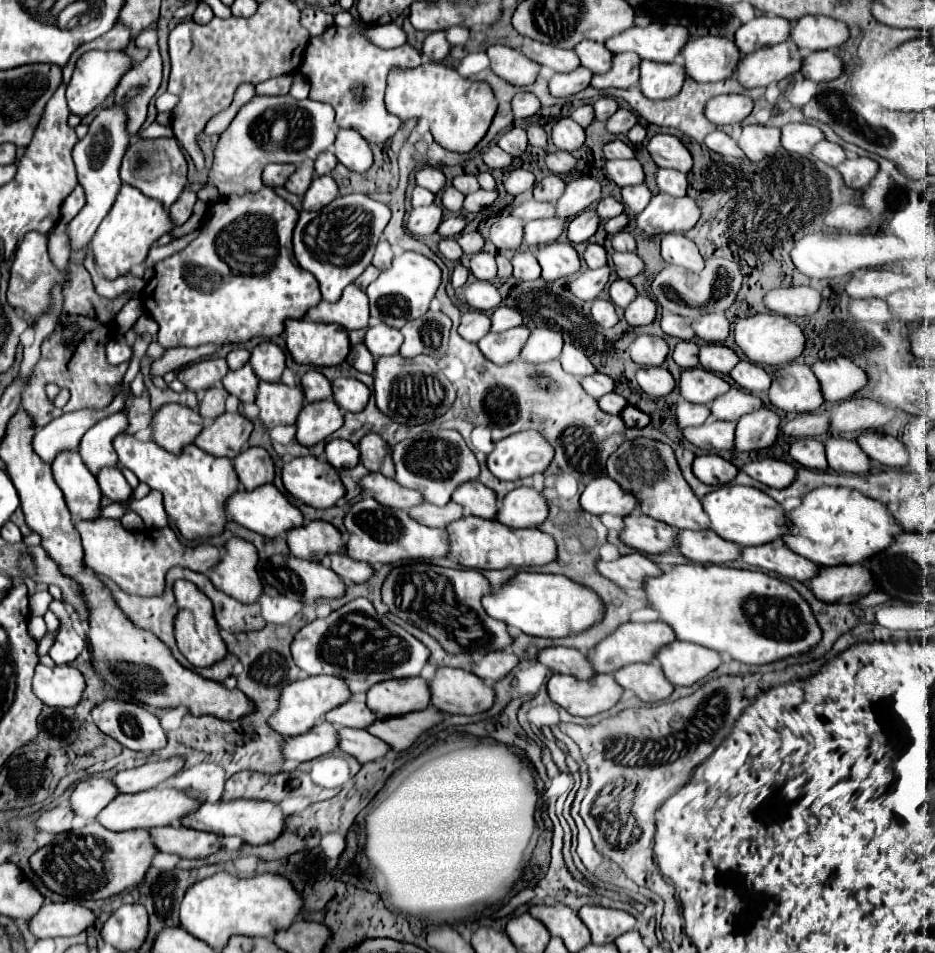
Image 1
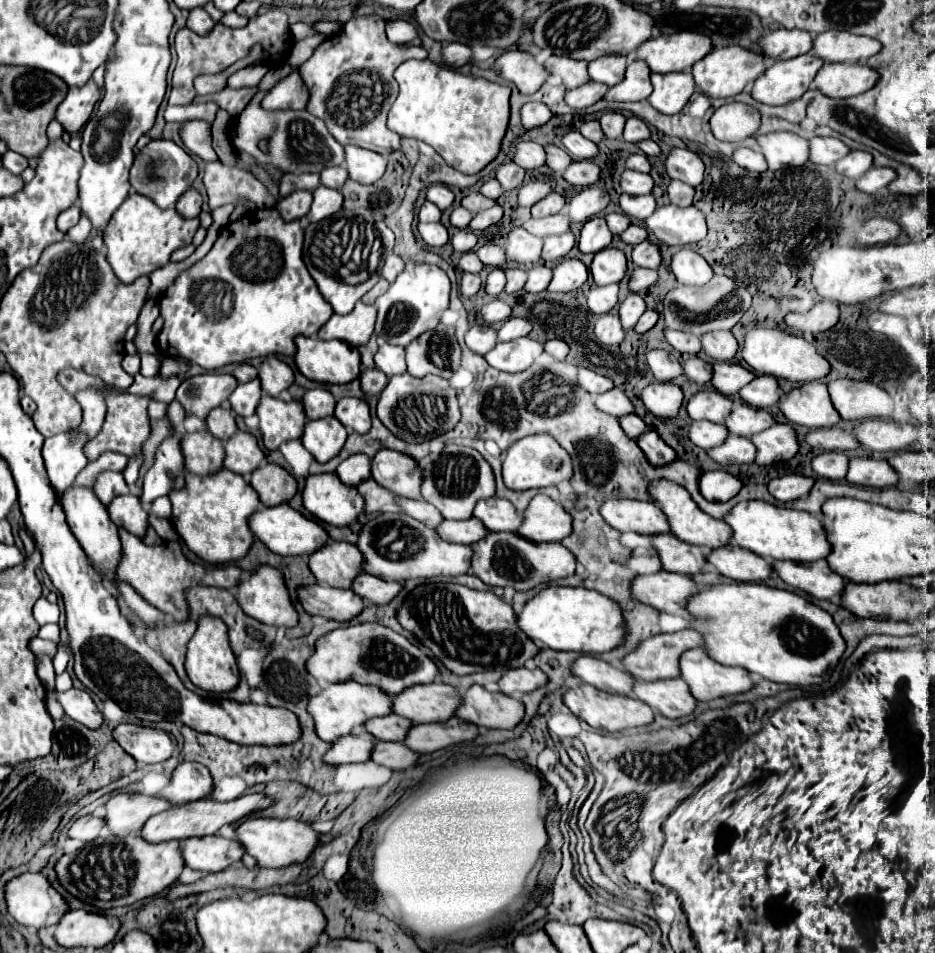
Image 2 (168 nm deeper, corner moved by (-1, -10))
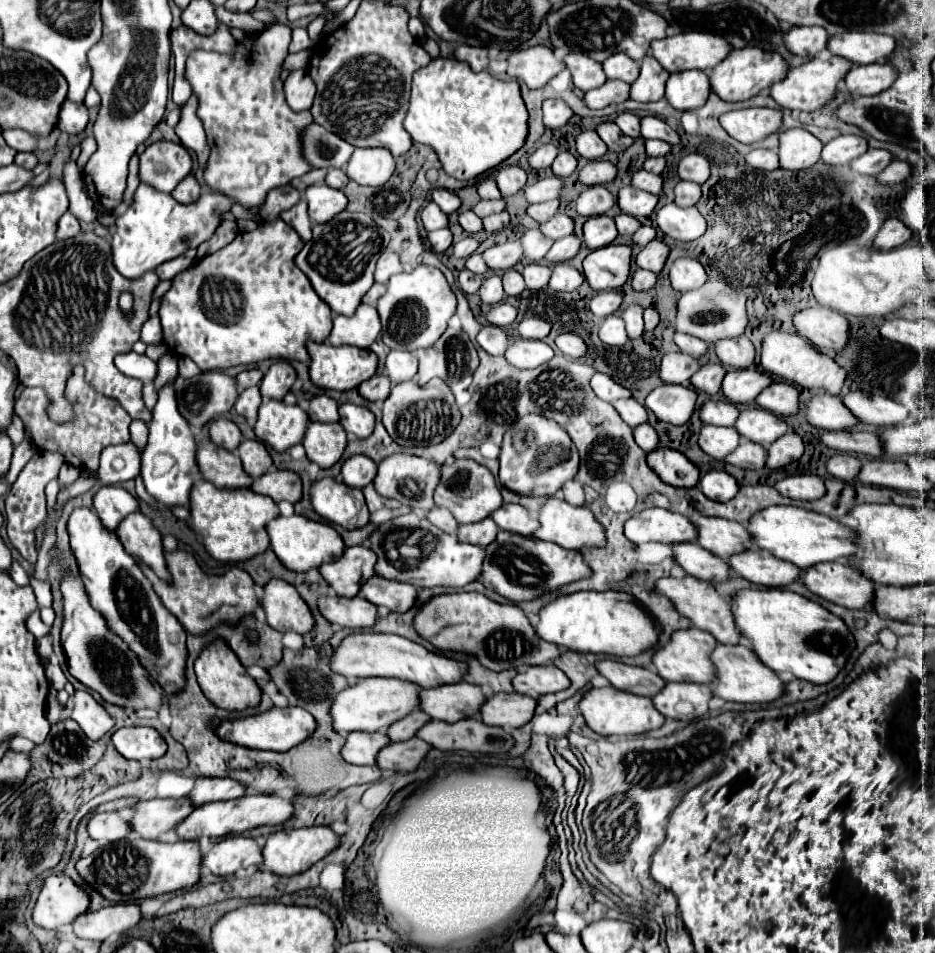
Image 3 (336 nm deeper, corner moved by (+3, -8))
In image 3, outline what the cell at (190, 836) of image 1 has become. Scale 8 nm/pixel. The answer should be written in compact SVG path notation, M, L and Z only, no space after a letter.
M242 835L226 837L214 843L212 849L202 855L202 867L210 869L218 877L228 877L238 869L246 869L260 861L260 843L254 839L246 839Z

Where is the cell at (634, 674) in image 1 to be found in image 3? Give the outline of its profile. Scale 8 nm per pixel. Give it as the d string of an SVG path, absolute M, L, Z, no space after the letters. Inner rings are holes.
M666 683L654 697L656 709L670 719L690 721L702 717L708 711L708 701L712 693L704 683ZM680 705L688 705L690 711L680 711Z

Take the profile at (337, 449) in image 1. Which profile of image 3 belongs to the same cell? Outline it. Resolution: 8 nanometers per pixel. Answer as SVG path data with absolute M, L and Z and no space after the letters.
M352 455L342 463L340 475L346 485L362 489L364 485L372 483L372 477L376 475L376 463L366 455Z

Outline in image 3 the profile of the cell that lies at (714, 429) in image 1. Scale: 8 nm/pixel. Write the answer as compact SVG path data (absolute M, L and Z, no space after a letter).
M742 437L740 445L724 461L738 465L742 469L762 469L764 459L766 459L766 449L760 443L752 443Z

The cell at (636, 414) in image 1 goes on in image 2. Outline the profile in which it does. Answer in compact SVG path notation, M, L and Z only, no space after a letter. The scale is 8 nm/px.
M654 431L644 433L636 443L642 447L650 465L668 465L676 459L676 453L672 451L672 447L668 447Z

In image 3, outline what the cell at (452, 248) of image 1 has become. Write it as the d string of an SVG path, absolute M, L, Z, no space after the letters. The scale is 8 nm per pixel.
M472 253L472 255L466 259L466 269L474 271L474 273L486 273L486 271L488 271L488 267L484 265L480 253Z

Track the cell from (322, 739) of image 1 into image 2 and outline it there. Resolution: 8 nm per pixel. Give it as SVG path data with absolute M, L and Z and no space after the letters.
M368 731L348 733L332 743L332 749L324 755L324 761L330 765L364 763L370 759L374 743L376 743L376 737L368 735Z

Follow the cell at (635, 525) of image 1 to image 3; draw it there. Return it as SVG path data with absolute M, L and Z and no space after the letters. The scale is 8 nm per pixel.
M674 543L670 545L670 549L676 563L696 579L718 583L726 581L730 575L730 565L724 559L708 553L696 543Z

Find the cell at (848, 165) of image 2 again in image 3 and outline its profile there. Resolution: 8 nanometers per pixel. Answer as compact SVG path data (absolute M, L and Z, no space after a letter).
M868 149L862 157L856 157L850 163L850 169L862 175L878 175L888 163L892 161L892 155L884 149Z

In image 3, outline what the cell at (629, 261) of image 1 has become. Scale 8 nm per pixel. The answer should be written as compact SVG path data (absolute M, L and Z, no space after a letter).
M636 269L632 275L632 287L636 291L648 291L654 287L654 283L656 283L656 273L652 273L652 271Z

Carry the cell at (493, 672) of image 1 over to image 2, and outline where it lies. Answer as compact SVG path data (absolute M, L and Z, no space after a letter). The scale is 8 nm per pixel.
M510 669L502 675L502 679L498 681L498 687L502 693L510 695L510 697L522 697L524 693L532 693L540 687L544 687L548 683L548 677L544 675L544 671L540 669Z

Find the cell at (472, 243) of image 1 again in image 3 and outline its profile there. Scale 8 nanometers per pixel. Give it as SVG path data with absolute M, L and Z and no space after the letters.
M508 241L508 243L502 243L502 245L494 245L494 247L488 247L484 253L482 253L488 269L508 269L508 267L514 267L516 261L520 259L520 245L516 241Z

